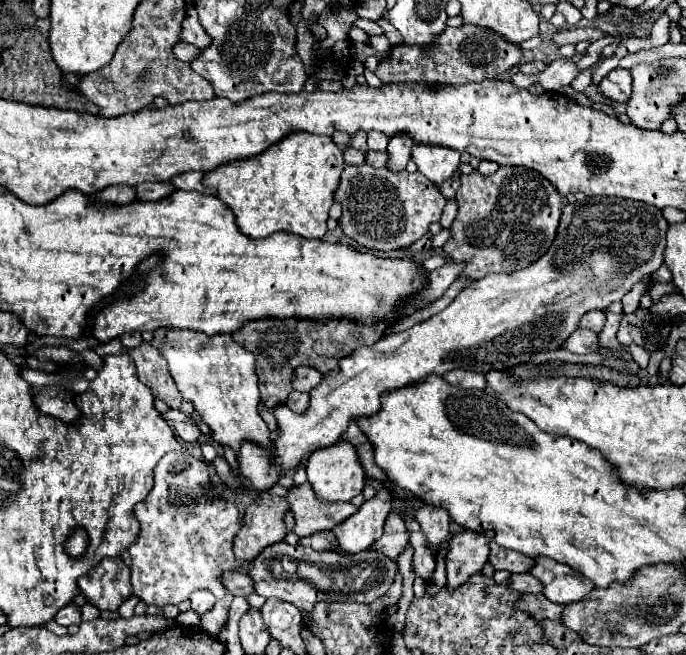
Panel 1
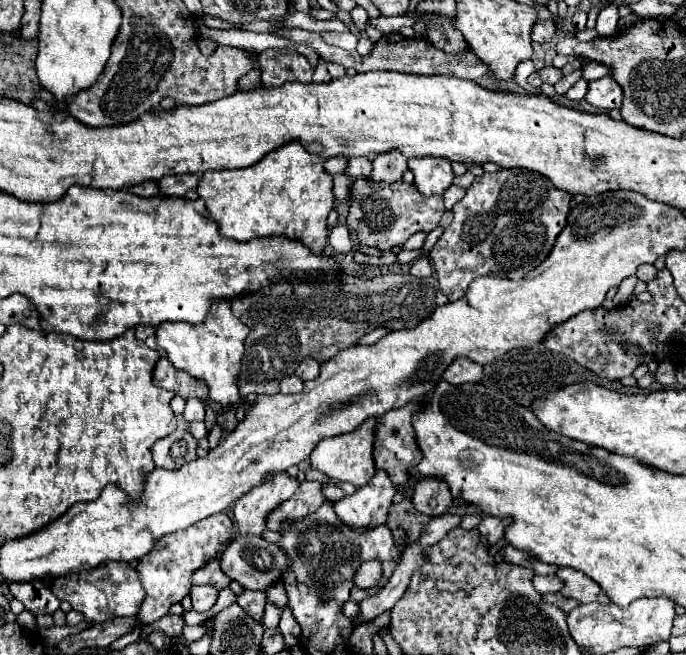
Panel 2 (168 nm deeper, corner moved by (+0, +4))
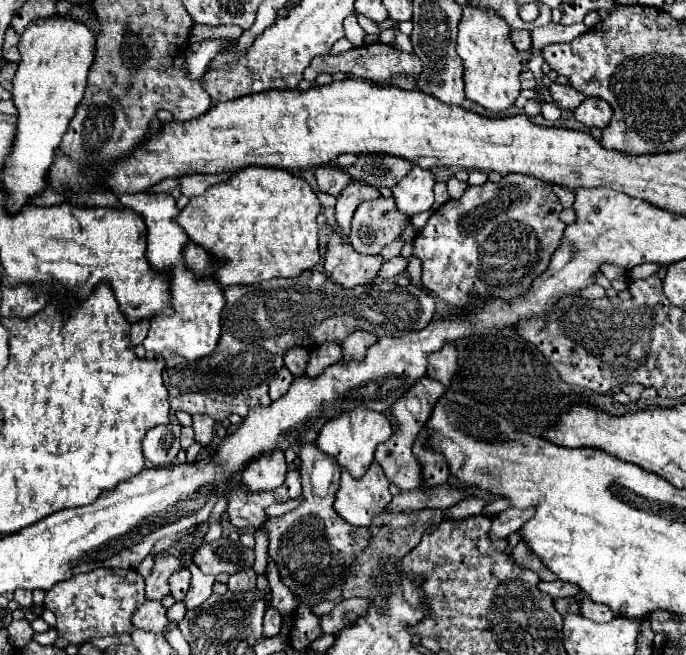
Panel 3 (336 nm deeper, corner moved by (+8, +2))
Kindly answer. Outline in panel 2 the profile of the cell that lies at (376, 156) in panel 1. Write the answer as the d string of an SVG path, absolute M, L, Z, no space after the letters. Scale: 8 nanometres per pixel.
M352 157L350 161L348 161L348 167L346 167L346 171L348 171L348 175L352 177L352 179L356 179L356 177L368 177L370 173L372 173L372 161L368 159L368 157Z

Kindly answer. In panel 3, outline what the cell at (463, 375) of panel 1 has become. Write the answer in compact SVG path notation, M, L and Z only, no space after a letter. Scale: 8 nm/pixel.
M444 345L440 351L428 355L428 371L426 375L444 383L444 385L450 385L450 379L454 375L458 367L458 353L452 345Z

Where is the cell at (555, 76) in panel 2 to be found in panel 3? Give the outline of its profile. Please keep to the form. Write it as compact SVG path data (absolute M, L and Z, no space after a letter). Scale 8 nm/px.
M552 83L550 85L550 95L554 99L554 103L560 107L560 109L568 109L568 111L574 111L586 97L582 93L578 93L576 89L568 87L568 85L560 85L560 83Z

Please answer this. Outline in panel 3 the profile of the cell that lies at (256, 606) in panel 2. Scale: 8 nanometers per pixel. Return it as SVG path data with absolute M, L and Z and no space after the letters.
M244 567L244 571L238 571L236 575L230 575L228 579L230 591L246 591L256 587L256 573L252 567Z

